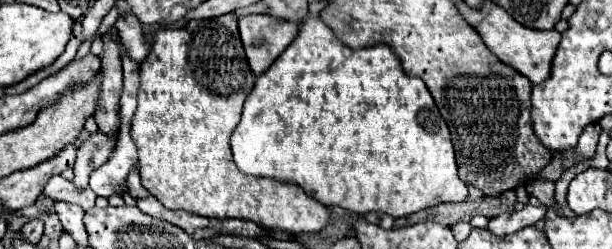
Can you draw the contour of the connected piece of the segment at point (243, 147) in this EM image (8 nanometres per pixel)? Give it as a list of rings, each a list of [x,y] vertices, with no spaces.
[[[308,17],[300,25],[300,31],[298,31],[296,39],[270,65],[270,69],[264,71],[258,77],[258,83],[254,85],[252,93],[248,95],[248,99],[244,103],[242,119],[240,119],[238,127],[232,133],[230,145],[232,145],[232,153],[234,153],[234,163],[236,163],[236,167],[242,173],[256,175],[256,177],[268,177],[268,179],[276,179],[276,181],[282,181],[282,183],[294,183],[294,185],[302,187],[310,197],[318,199],[320,203],[324,203],[328,207],[338,205],[342,209],[348,209],[352,213],[358,213],[358,215],[380,212],[392,215],[392,217],[404,217],[404,215],[416,213],[420,209],[434,207],[438,203],[458,203],[458,201],[466,201],[466,197],[468,197],[468,187],[458,177],[456,157],[454,157],[454,147],[452,147],[452,141],[450,141],[448,125],[442,119],[442,115],[440,115],[440,111],[438,111],[438,107],[436,107],[430,91],[426,89],[424,81],[420,77],[406,75],[404,69],[402,69],[402,65],[400,65],[400,61],[398,61],[398,57],[390,51],[390,47],[386,47],[382,43],[370,45],[370,47],[360,49],[360,51],[346,49],[334,37],[332,29],[326,27],[316,17]]]

